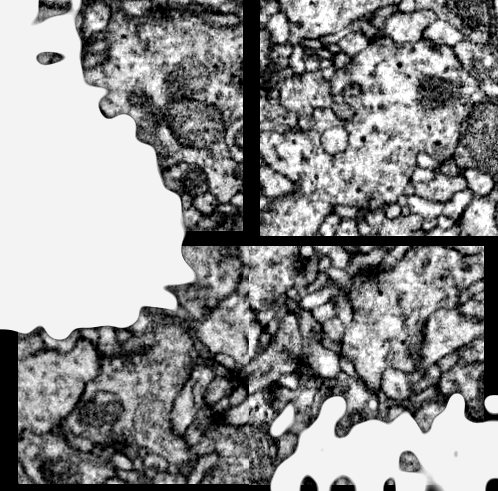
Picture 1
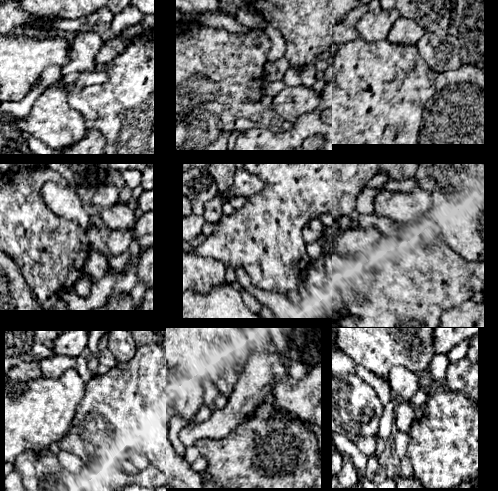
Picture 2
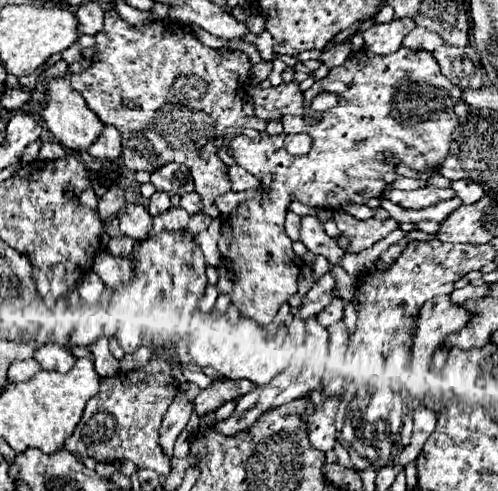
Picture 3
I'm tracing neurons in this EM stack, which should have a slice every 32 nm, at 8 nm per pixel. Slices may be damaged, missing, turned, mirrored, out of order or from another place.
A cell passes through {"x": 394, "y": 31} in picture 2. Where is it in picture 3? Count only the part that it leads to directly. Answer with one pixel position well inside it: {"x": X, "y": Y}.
{"x": 418, "y": 39}

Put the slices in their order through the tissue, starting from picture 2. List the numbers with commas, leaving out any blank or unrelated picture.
2, 1, 3

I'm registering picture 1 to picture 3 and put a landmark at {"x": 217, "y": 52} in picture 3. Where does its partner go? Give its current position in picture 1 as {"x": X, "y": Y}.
{"x": 217, "y": 31}

